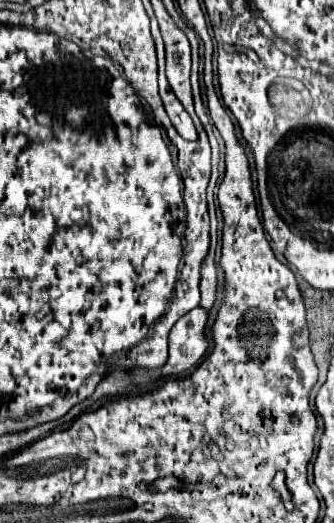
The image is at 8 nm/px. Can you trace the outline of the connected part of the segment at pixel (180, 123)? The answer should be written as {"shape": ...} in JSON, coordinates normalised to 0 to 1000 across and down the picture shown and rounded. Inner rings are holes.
{"shape":[[[506,220],[518,243],[530,247],[530,254],[560,266],[560,270],[590,270],[590,250],[578,239],[578,228],[566,220]]]}

